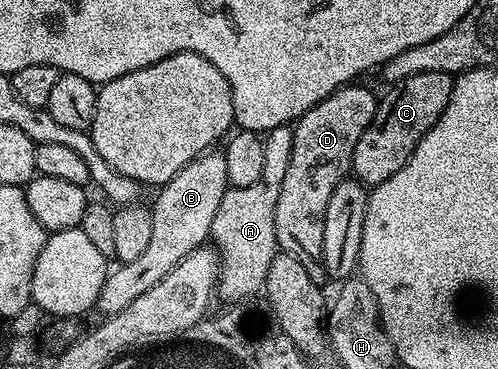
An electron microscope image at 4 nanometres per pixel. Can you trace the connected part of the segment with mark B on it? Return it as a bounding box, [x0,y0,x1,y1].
[95,147,230,317]

